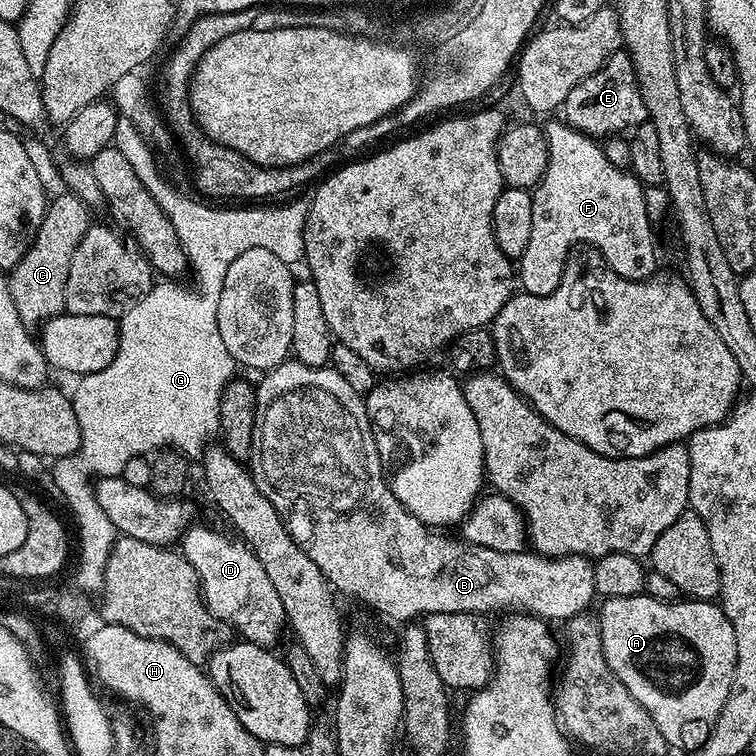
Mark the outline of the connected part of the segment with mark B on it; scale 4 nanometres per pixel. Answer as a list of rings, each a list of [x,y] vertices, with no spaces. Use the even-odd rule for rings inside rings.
[[[289,358],[276,368],[269,368],[263,373],[264,376],[255,385],[256,390],[256,421],[254,422],[254,434],[252,435],[252,454],[250,457],[250,471],[258,490],[262,494],[272,492],[272,488],[280,488],[280,492],[296,492],[296,496],[304,496],[300,504],[308,504],[308,496],[316,496],[320,504],[336,504],[340,508],[340,589],[341,593],[349,592],[352,596],[357,596],[364,604],[373,604],[384,616],[389,616],[392,620],[402,620],[401,622],[412,622],[417,618],[423,618],[430,614],[458,614],[459,612],[500,612],[505,610],[523,610],[525,613],[538,616],[541,620],[549,622],[567,622],[572,616],[578,615],[589,607],[588,603],[596,596],[594,586],[595,563],[587,556],[542,556],[535,550],[525,550],[518,553],[502,553],[501,551],[487,549],[486,546],[474,545],[456,538],[450,540],[446,536],[439,536],[439,531],[430,530],[429,525],[423,524],[392,492],[388,485],[388,477],[383,462],[380,461],[378,446],[374,442],[373,426],[368,421],[368,405],[365,397],[361,393],[354,391],[350,387],[350,382],[342,378],[335,368],[325,366],[315,368],[306,366],[295,358]]]

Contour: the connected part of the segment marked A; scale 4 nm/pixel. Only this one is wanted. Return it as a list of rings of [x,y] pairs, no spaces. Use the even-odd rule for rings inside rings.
[[[647,594],[610,598],[601,603],[600,641],[602,654],[614,670],[618,682],[642,702],[642,706],[654,718],[654,726],[662,730],[662,738],[673,749],[681,748],[688,754],[695,753],[712,736],[722,706],[730,694],[730,686],[736,669],[736,643],[734,626],[726,618],[719,603],[711,600],[681,598],[674,604],[663,604]]]

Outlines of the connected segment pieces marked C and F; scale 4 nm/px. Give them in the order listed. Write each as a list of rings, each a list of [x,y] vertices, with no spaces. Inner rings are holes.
[[[71,194],[53,199],[44,210],[42,226],[36,231],[36,239],[26,250],[24,257],[10,270],[7,277],[9,290],[22,322],[27,326],[43,326],[64,312],[66,278],[70,274],[70,258],[78,250],[78,242],[90,226],[90,210]]]
[[[552,119],[556,120],[550,121],[544,128],[544,137],[548,143],[546,172],[536,187],[531,189],[530,242],[518,261],[519,287],[535,296],[550,294],[560,284],[570,250],[583,244],[600,249],[605,262],[622,278],[649,279],[657,271],[656,240],[652,237],[652,220],[648,217],[648,204],[644,201],[645,185],[631,171],[614,166],[608,161],[603,147],[593,137],[572,128],[563,119]]]

